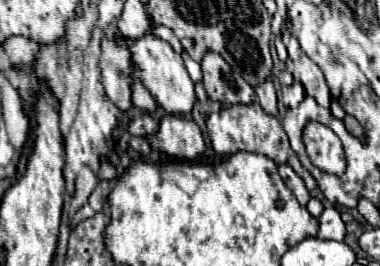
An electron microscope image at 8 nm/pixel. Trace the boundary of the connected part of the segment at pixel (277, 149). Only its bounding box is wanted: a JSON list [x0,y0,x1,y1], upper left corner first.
[208,105,316,191]

